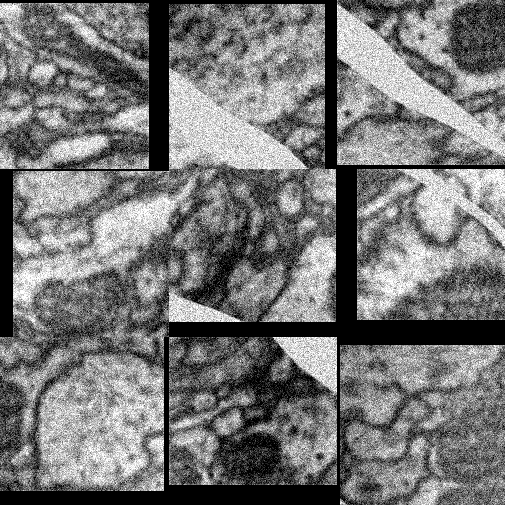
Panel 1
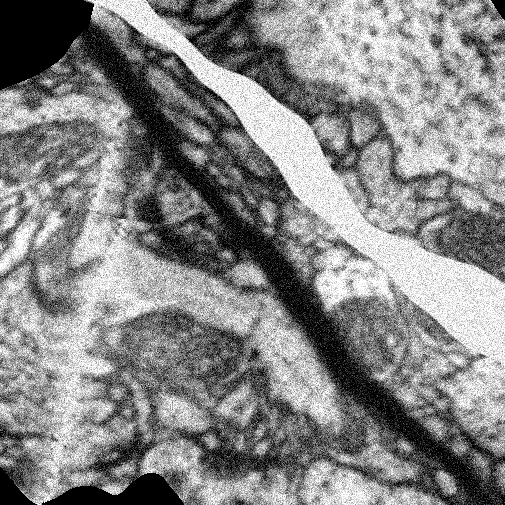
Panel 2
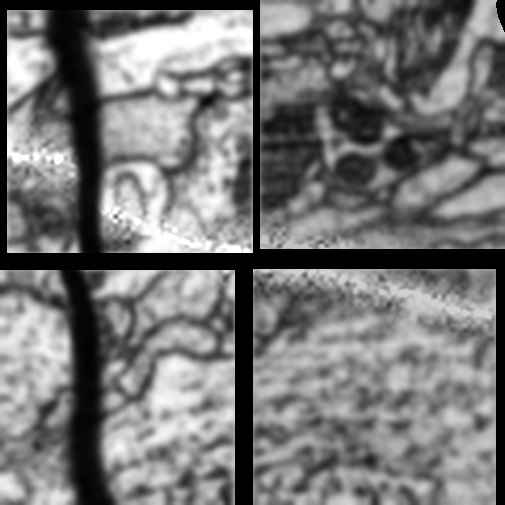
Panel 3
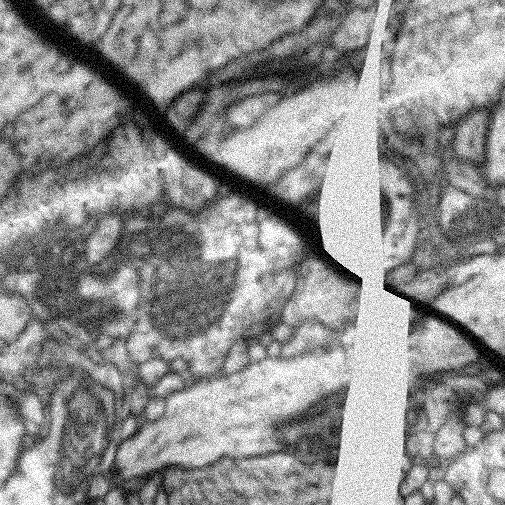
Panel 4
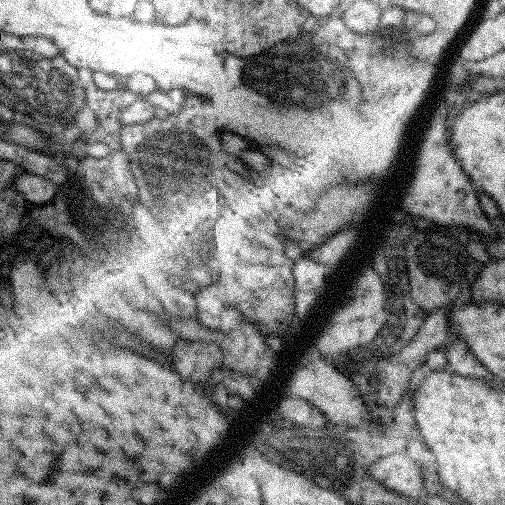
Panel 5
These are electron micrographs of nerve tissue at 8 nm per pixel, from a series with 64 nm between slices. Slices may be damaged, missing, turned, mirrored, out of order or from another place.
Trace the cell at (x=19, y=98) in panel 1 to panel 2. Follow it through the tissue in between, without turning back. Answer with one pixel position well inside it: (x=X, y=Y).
(x=72, y=196)

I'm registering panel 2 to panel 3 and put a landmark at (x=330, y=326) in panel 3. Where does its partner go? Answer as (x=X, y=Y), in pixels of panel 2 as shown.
(x=312, y=72)

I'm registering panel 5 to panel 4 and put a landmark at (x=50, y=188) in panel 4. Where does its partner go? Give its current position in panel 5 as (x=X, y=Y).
(x=110, y=325)

